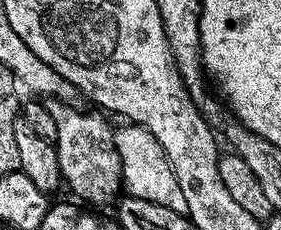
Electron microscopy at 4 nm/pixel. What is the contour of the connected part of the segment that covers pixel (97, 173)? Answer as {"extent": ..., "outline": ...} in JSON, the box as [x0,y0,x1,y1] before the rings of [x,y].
{"extent":[46,100,123,208],"outline":[[[58,100],[46,101],[48,110],[51,111],[51,118],[55,121],[56,138],[54,148],[59,158],[59,168],[64,185],[71,188],[77,194],[80,201],[91,203],[88,205],[100,208],[103,204],[110,204],[120,195],[123,185],[121,183],[122,164],[119,162],[119,154],[114,146],[114,129],[110,127],[107,119],[102,113],[81,112],[76,105],[61,103]]]}

